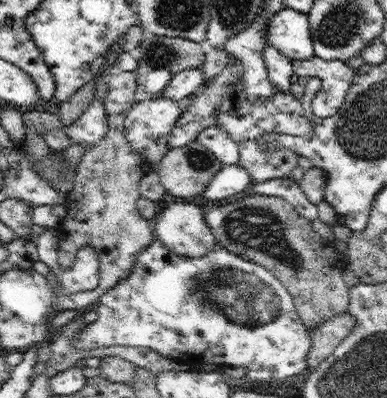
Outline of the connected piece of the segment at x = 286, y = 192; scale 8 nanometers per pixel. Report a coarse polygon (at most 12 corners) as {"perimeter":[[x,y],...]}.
{"perimeter":[[288,177],[252,182],[249,192],[286,199],[309,221],[319,215]]}

